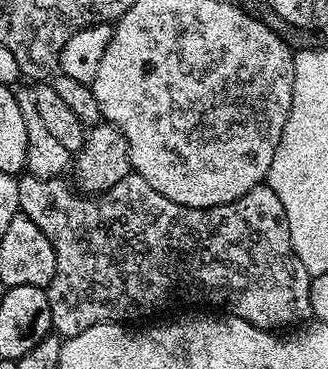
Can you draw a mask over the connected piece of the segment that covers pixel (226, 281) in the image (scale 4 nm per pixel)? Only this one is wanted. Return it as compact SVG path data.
M133 172L124 179L124 184L116 184L101 196L70 194L71 183L69 181L66 183L66 181L65 177L37 178L27 173L23 173L17 179L19 211L27 214L32 220L32 224L36 224L36 228L40 228L40 232L44 232L44 236L48 236L48 240L52 240L52 248L56 252L56 276L49 286L45 287L45 291L52 312L50 324L53 333L63 339L76 336L101 322L130 324L133 318L142 318L145 314L154 314L157 312L158 306L166 306L169 302L203 302L206 305L203 307L217 308L231 318L243 318L248 324L271 332L277 331L279 329L277 326L295 325L294 327L297 327L299 324L306 324L311 321L310 280L312 276L304 268L304 264L300 264L300 256L296 256L296 252L292 248L284 204L280 204L280 196L276 196L276 192L272 192L272 188L268 184L252 188L247 194L237 198L235 202L201 210L200 208L181 206L172 200L168 200L168 196L160 196L160 192L156 192L156 188L152 188L152 184L148 184L148 180L144 180L140 175Z

